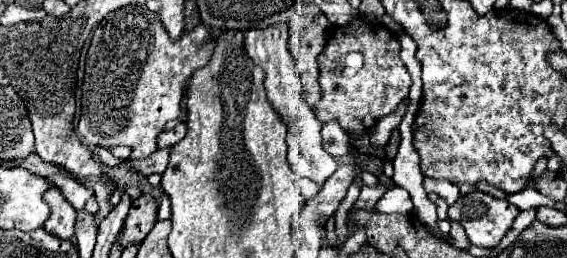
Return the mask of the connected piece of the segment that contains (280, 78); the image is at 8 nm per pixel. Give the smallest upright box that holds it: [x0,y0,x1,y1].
[245,23,337,183]

